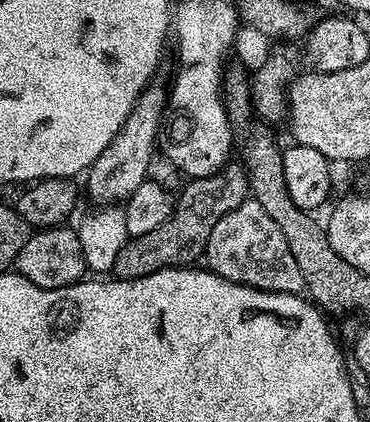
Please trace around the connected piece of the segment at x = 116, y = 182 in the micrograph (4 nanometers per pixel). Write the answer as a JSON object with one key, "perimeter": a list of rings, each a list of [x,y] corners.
{"perimeter":[[[158,82],[145,85],[136,106],[123,122],[119,134],[99,154],[99,158],[87,170],[89,176],[89,196],[94,205],[111,206],[128,200],[133,191],[138,190],[150,175],[149,163],[153,160],[153,143],[157,140],[157,130],[161,126],[161,115],[167,112],[167,88]]]}

